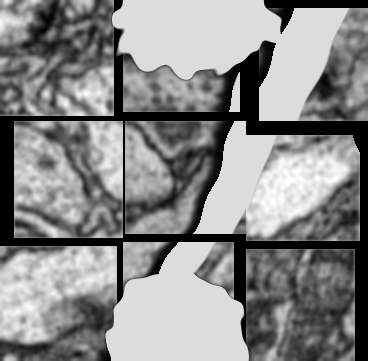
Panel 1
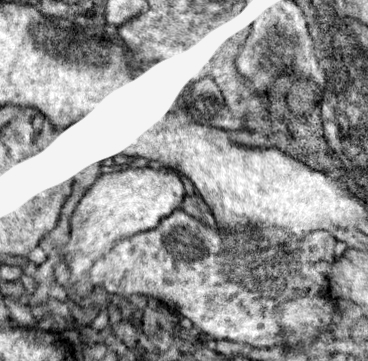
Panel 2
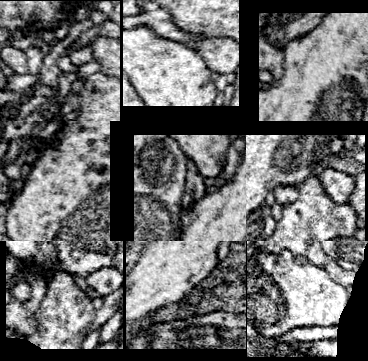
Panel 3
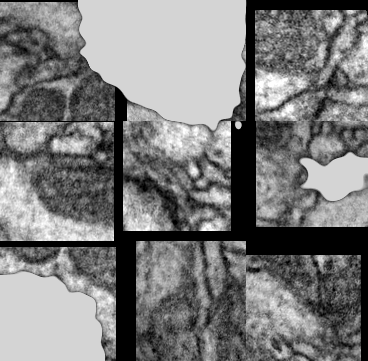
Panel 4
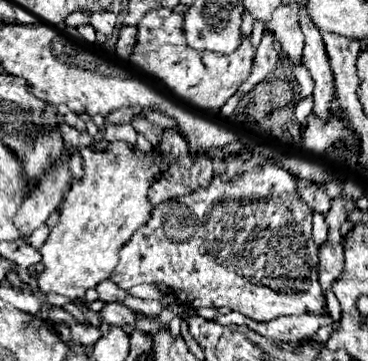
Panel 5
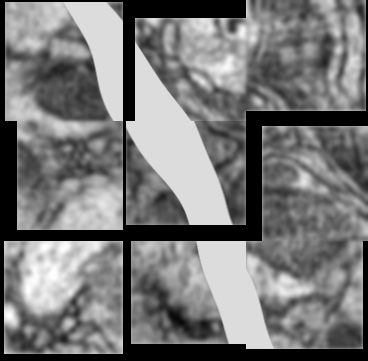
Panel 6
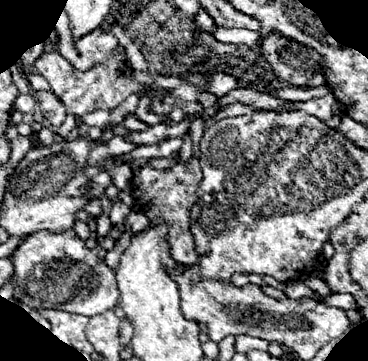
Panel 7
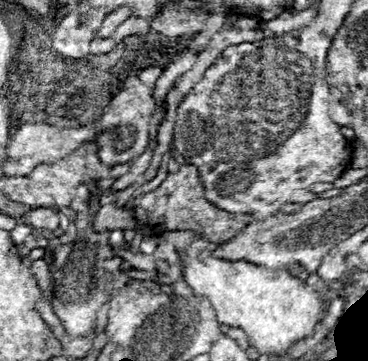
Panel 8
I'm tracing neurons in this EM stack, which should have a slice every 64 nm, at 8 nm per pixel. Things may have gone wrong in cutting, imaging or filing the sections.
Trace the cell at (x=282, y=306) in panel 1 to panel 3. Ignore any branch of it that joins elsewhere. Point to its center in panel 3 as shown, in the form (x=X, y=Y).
(x=310, y=295)

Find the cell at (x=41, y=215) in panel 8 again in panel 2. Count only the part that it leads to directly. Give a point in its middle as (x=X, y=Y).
(x=120, y=7)

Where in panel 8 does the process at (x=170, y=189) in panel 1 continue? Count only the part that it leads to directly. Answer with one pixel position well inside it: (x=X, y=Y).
(x=276, y=315)

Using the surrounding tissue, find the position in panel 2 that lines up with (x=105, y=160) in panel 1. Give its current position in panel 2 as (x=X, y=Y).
(x=99, y=205)

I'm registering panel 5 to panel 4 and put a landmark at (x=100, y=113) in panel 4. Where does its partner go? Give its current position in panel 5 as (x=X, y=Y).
(x=227, y=235)

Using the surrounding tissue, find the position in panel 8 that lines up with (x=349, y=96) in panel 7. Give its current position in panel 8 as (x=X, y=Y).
(x=254, y=5)

